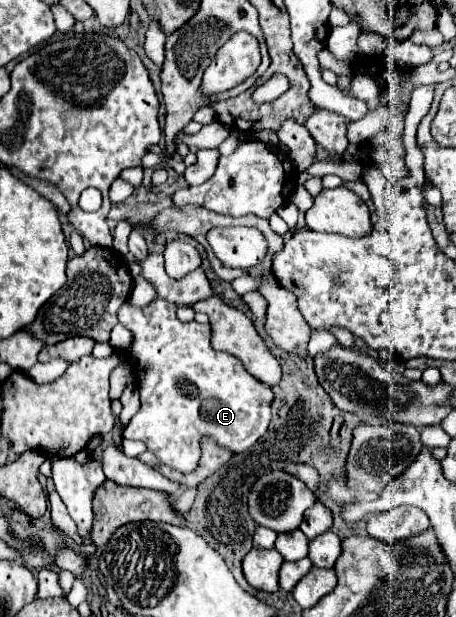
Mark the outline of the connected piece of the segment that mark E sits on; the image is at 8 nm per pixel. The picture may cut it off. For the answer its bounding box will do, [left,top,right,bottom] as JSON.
[118,299,274,473]

